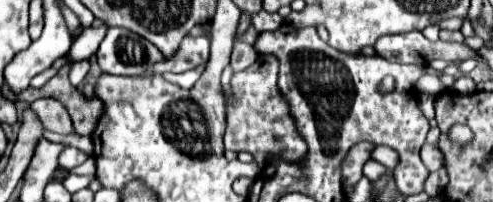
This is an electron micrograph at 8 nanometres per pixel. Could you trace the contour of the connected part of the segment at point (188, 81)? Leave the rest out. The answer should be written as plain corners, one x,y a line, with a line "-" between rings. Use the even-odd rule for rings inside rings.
197,67
197,69
193,69
193,71
185,71
185,73
179,73
179,75
175,75
175,73
165,73
163,77
165,77
167,81
179,85
179,87
189,89
189,87
193,87
195,81
201,77
201,71
203,71
203,67

